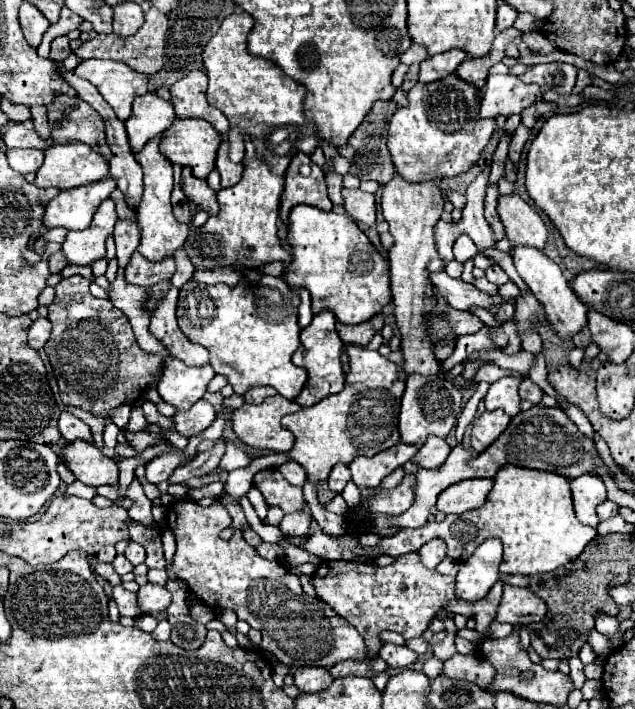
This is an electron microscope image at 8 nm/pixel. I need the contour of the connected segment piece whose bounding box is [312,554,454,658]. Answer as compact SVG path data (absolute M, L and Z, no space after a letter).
M406 554L400 556L398 562L390 566L376 566L376 564L356 564L356 562L320 562L314 576L312 576L312 586L316 588L316 596L326 602L338 615L346 618L364 638L368 654L374 658L378 656L382 648L380 632L384 630L394 630L402 634L406 640L422 636L422 632L428 628L432 618L444 608L448 600L454 598L454 578L452 576L440 576L436 570L424 570L420 566L420 560L416 554Z

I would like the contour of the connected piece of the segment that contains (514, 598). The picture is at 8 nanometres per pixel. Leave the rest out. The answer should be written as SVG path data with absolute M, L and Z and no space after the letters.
M508 584L504 588L504 596L498 606L496 620L524 626L530 622L540 622L546 616L546 612L548 606L530 588L516 588Z

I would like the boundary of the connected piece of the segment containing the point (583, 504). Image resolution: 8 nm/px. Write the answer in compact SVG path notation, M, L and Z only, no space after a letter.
M584 474L580 478L570 480L570 490L572 490L572 500L574 500L574 510L576 516L582 524L596 528L600 518L596 514L596 506L606 500L606 486L598 476Z

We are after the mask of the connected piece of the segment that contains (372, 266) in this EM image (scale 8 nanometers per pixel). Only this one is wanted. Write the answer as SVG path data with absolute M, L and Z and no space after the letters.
M306 204L294 206L290 212L288 242L292 246L292 262L282 276L294 292L302 288L310 290L314 314L330 310L342 324L362 324L380 314L392 300L388 260L350 216L322 212Z

